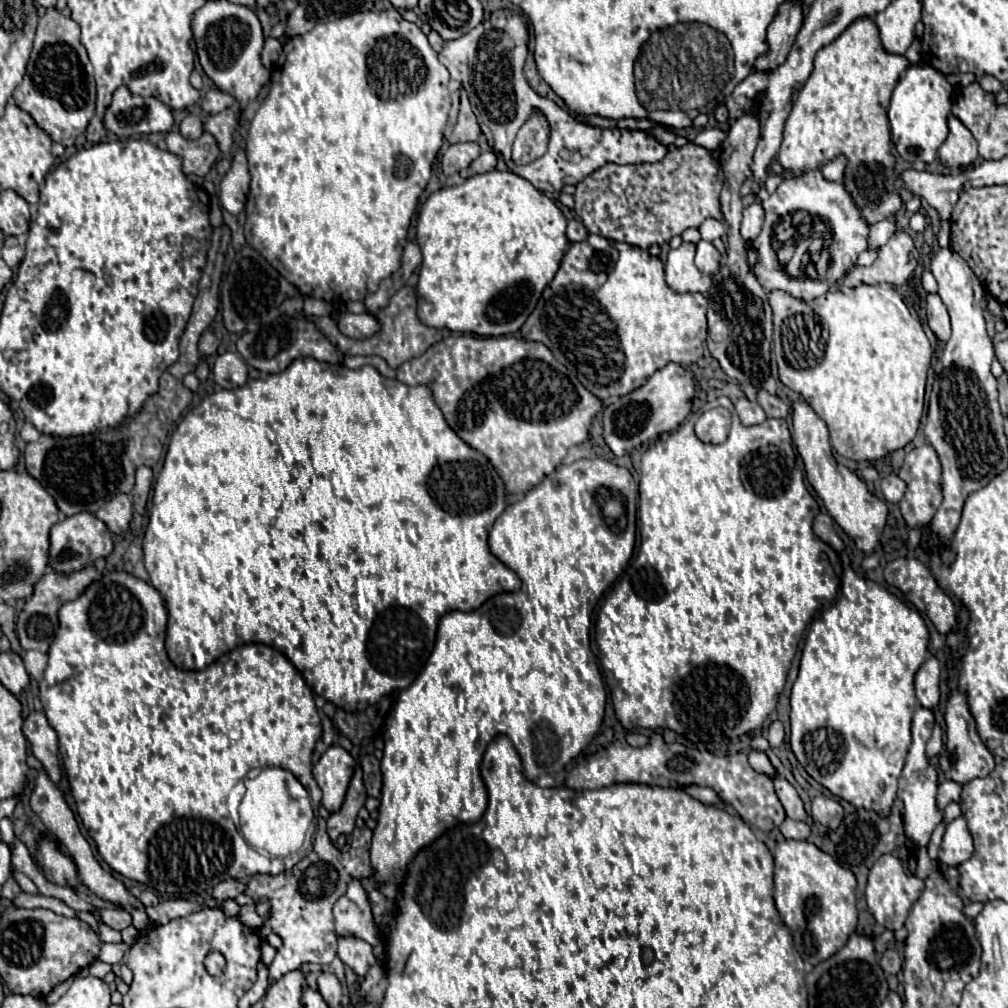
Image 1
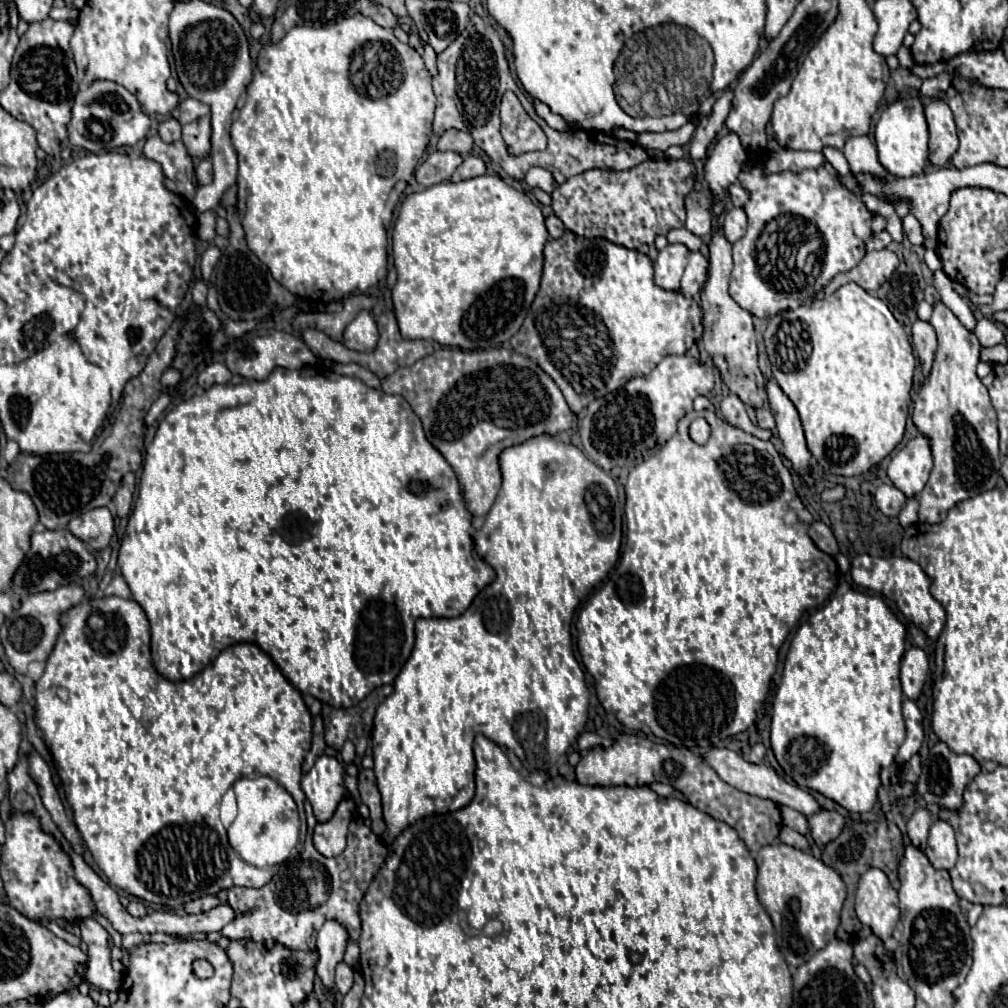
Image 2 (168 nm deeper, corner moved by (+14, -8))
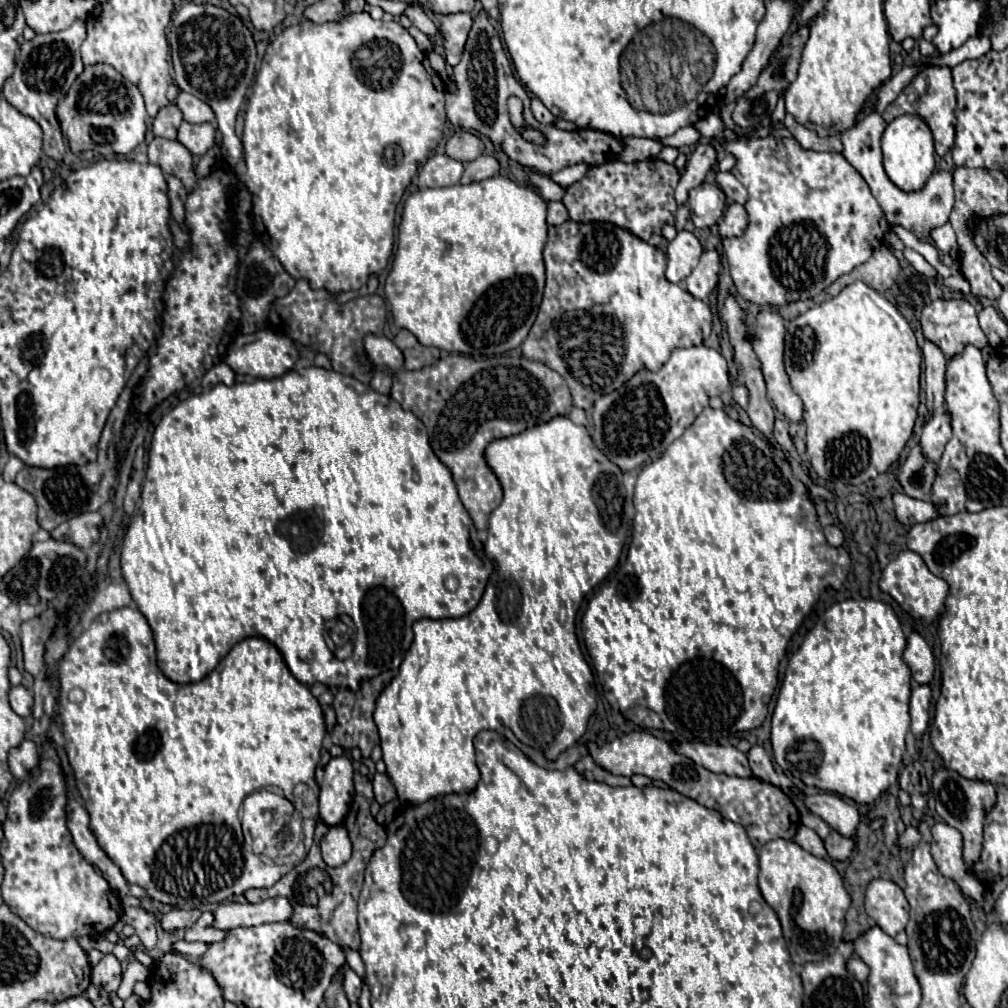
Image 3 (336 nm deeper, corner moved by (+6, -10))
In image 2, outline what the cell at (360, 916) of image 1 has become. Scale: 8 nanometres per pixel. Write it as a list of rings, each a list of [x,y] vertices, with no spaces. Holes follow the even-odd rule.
[[[328,920],[320,932],[318,932],[318,966],[316,966],[316,974],[320,976],[322,984],[328,986],[330,990],[334,990],[334,980],[332,980],[332,972],[336,968],[338,962],[342,962],[342,956],[346,952],[346,944],[348,944],[348,930],[336,922],[336,920]]]

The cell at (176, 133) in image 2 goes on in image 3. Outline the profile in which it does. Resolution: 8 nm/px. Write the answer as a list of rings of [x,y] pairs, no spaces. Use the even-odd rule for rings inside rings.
[[[166,104],[164,108],[158,110],[158,114],[154,118],[154,124],[152,124],[152,132],[154,132],[154,136],[174,140],[176,134],[178,134],[180,122],[182,122],[180,110],[174,104]]]

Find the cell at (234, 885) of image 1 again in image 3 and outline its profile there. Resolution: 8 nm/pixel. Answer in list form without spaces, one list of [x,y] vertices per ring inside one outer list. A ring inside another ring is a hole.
[[[170,910],[168,914],[162,916],[160,924],[162,924],[162,930],[172,932],[172,930],[178,930],[178,928],[192,926],[198,918],[200,918],[198,910]]]

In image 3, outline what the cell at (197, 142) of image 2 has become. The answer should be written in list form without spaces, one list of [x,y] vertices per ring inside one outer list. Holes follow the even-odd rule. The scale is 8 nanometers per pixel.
[[[182,122],[178,128],[178,142],[182,142],[194,156],[206,154],[208,148],[214,146],[214,134],[216,128],[214,124],[188,124]]]

